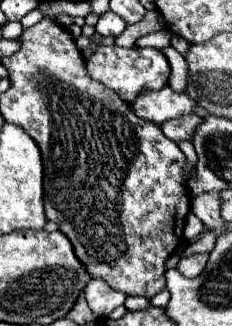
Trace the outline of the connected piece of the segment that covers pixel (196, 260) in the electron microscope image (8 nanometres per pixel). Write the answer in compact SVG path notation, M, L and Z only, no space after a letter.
M190 254L180 260L178 272L184 276L198 276L204 270L206 260L208 260L208 254Z

